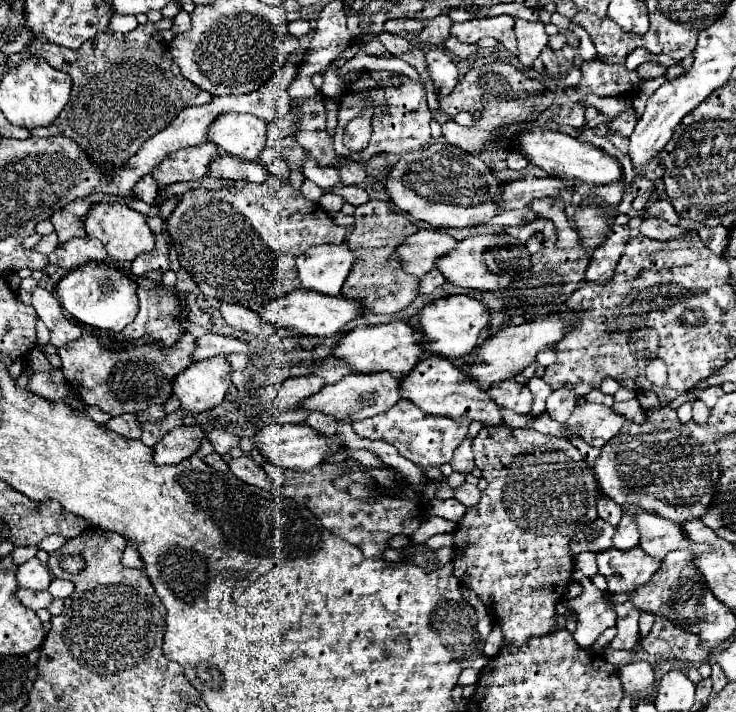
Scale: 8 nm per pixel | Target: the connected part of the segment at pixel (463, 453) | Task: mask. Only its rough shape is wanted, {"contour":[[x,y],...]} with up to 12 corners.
{"contour":[[466,436],[450,460],[452,470],[470,474],[474,458],[470,458],[472,438]]}

